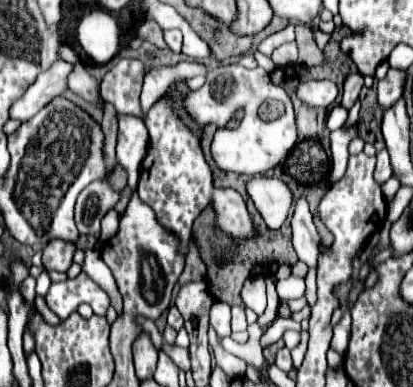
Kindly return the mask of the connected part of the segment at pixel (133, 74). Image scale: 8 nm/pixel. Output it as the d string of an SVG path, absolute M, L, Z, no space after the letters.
M122 60L102 78L102 98L116 106L120 114L140 114L140 90L144 80L144 64L138 60Z

